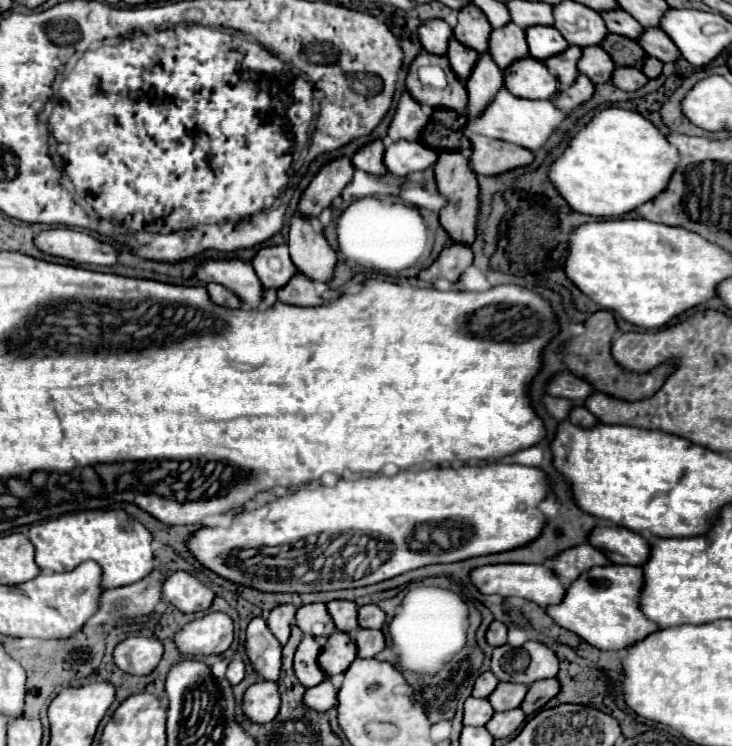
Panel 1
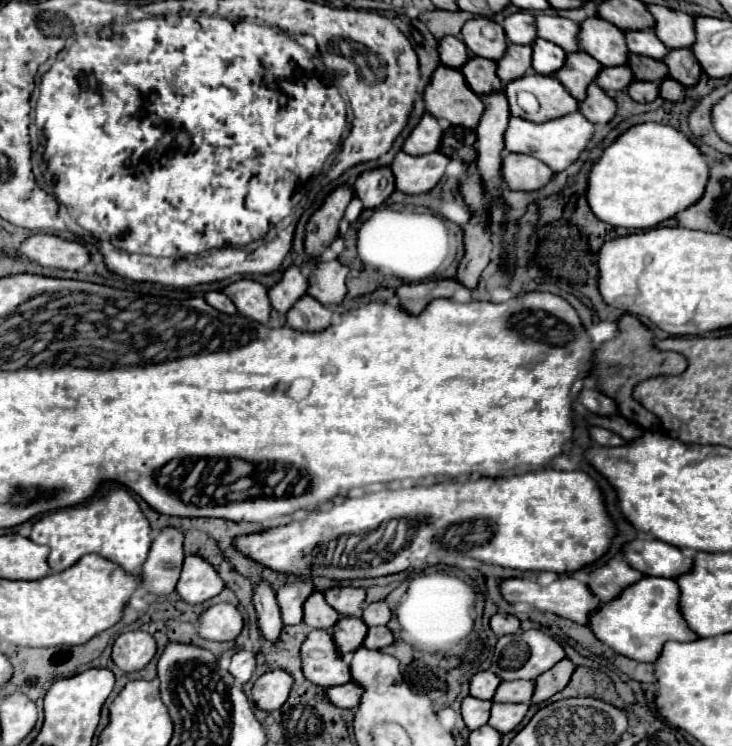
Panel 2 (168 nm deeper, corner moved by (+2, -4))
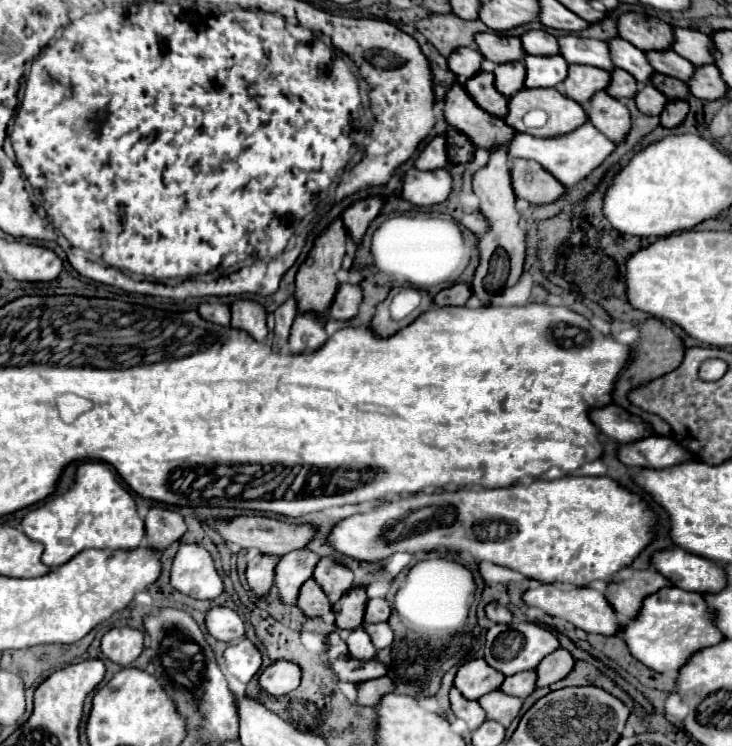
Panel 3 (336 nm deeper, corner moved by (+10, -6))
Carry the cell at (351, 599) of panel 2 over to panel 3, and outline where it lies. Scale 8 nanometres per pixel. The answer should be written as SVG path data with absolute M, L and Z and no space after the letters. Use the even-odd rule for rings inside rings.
M322 559L318 561L314 569L314 581L326 591L330 601L334 603L340 599L340 595L346 595L354 587L354 573L332 559Z

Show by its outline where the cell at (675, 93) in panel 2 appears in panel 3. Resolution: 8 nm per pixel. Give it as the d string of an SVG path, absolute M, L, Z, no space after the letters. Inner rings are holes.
M670 99L660 115L660 123L664 127L676 127L688 113L688 103L684 99Z

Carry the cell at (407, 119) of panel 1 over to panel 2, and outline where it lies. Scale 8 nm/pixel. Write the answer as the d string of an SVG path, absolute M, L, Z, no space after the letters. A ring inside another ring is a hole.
M424 115L422 121L418 123L418 127L406 139L404 153L412 155L412 157L420 157L420 155L438 151L442 133L444 133L444 127L440 125L440 121L432 115Z

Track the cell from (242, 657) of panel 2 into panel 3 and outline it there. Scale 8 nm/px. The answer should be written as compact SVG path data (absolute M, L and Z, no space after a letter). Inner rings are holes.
M242 639L234 645L230 645L224 651L224 659L226 659L228 671L234 677L238 677L242 683L248 683L256 675L256 671L260 669L260 663L262 663L260 651L248 639Z

